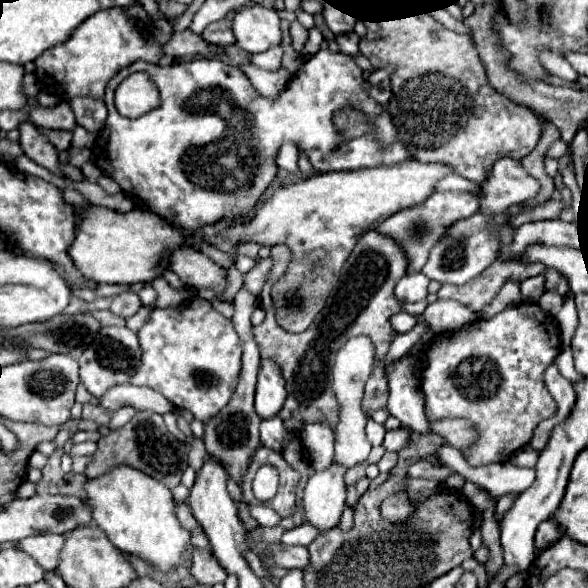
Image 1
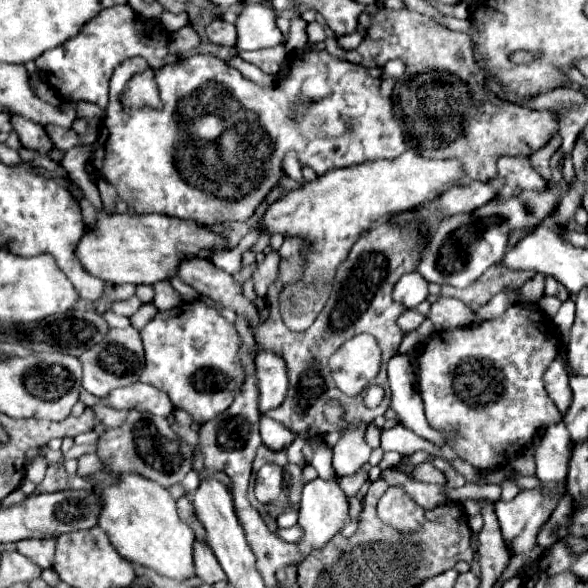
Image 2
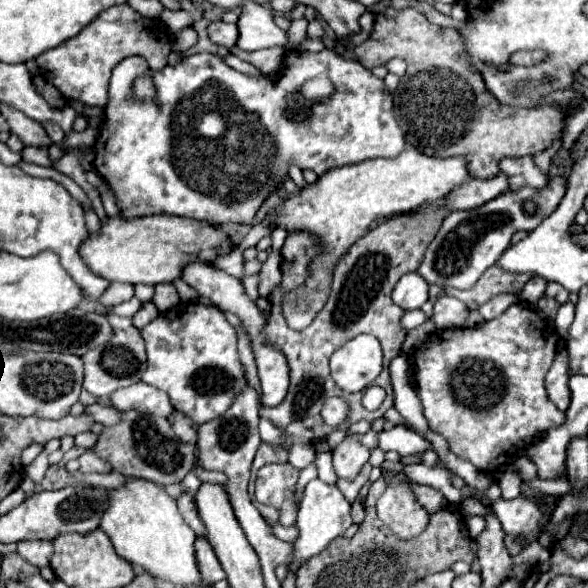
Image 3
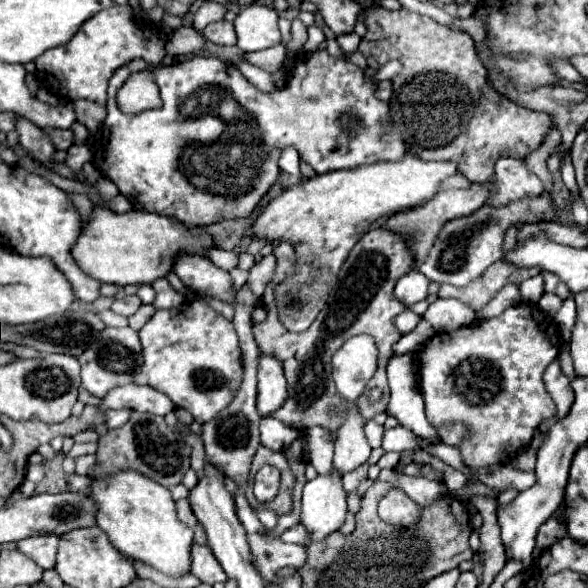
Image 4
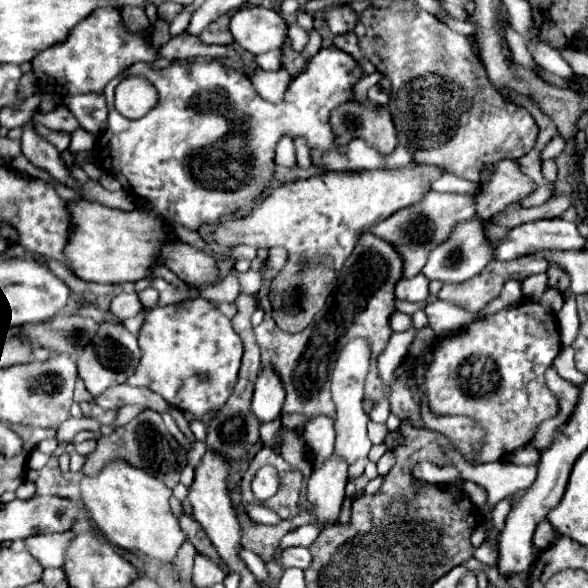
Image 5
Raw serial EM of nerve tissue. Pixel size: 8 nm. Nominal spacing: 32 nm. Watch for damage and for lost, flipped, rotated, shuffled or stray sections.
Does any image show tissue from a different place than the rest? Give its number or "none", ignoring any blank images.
none

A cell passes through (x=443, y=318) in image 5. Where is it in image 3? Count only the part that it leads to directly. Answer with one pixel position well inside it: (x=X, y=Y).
(x=449, y=313)

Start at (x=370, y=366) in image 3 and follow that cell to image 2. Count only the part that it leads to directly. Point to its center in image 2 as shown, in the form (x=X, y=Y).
(x=355, y=365)

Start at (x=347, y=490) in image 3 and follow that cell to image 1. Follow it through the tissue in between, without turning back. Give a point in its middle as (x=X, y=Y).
(x=357, y=472)

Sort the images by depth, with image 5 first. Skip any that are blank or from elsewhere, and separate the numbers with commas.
5, 1, 4, 2, 3

